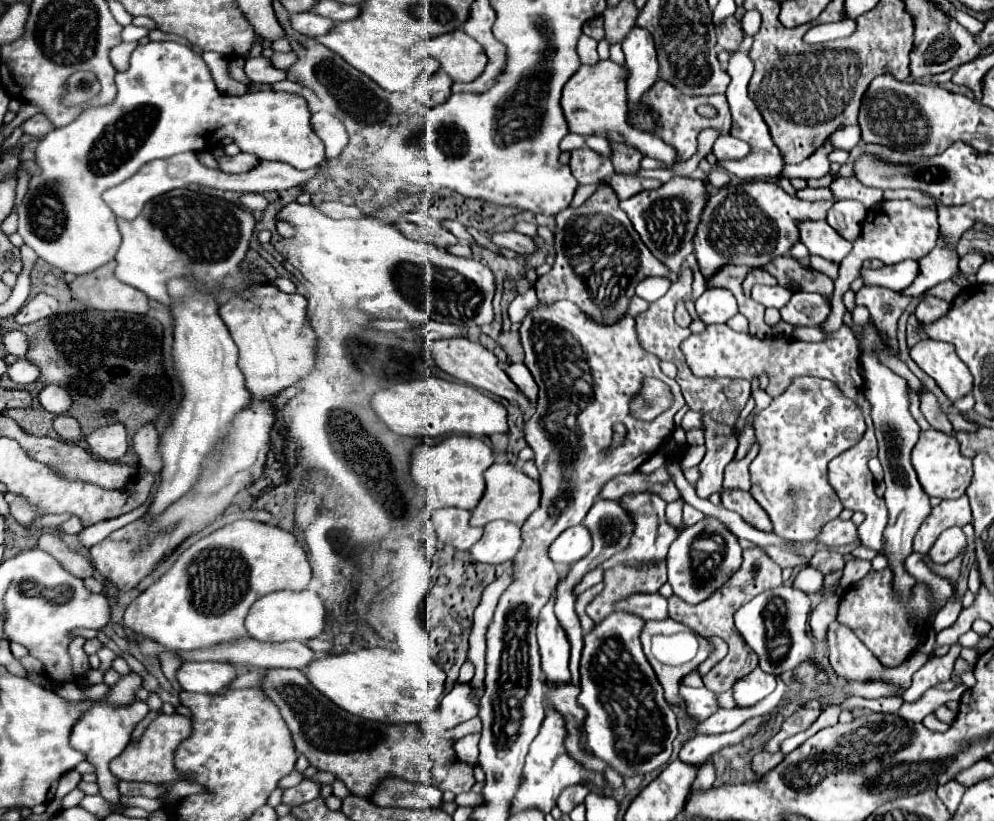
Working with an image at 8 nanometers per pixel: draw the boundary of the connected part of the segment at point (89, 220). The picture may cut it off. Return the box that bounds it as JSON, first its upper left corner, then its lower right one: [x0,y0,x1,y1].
[17,42,233,274]

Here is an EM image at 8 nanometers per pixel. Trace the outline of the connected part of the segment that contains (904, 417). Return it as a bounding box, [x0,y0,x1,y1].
[857,320,931,602]

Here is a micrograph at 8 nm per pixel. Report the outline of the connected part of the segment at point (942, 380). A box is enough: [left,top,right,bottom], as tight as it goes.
[911,340,973,400]

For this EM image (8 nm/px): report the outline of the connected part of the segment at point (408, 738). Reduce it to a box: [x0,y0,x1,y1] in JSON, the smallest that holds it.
[261,670,475,798]

